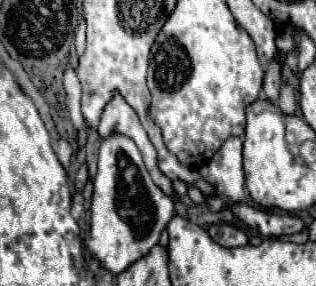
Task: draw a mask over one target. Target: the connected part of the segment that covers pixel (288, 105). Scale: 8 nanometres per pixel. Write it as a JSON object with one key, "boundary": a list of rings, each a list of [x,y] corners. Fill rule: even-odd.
{"boundary":[[[284,84],[280,90],[280,100],[278,100],[278,108],[286,114],[294,114],[296,112],[296,100],[294,100],[294,90]]]}

